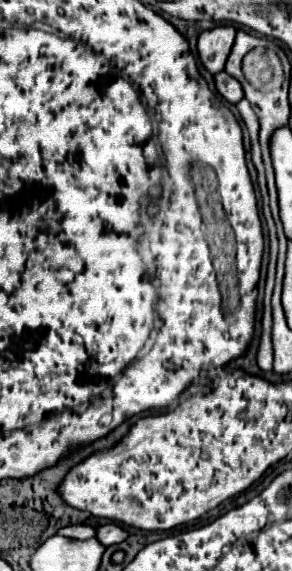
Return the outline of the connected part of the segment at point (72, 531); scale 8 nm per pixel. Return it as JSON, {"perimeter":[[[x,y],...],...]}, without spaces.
{"perimeter":[[[76,524],[76,526],[62,528],[58,534],[66,536],[66,538],[74,538],[74,540],[88,540],[88,538],[96,536],[96,528],[94,526],[86,526],[86,524]]]}

